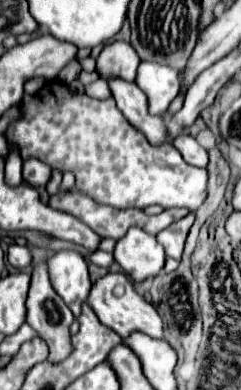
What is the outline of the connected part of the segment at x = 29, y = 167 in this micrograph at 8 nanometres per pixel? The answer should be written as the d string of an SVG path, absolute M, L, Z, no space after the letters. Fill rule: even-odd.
M34 157L30 159L24 159L24 167L22 167L22 173L24 173L24 181L38 187L38 185L46 185L48 179L50 179L50 171L52 167L46 165L44 161L38 161Z

